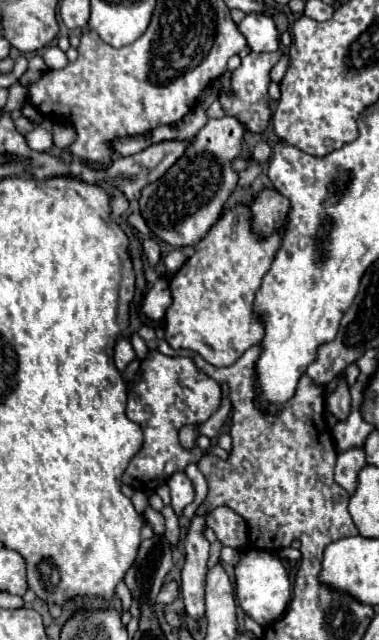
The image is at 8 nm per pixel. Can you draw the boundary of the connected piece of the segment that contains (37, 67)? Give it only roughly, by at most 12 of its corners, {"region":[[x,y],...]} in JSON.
{"region":[[38,55],[28,61],[24,77],[18,83],[28,87],[38,81],[48,67]]}

